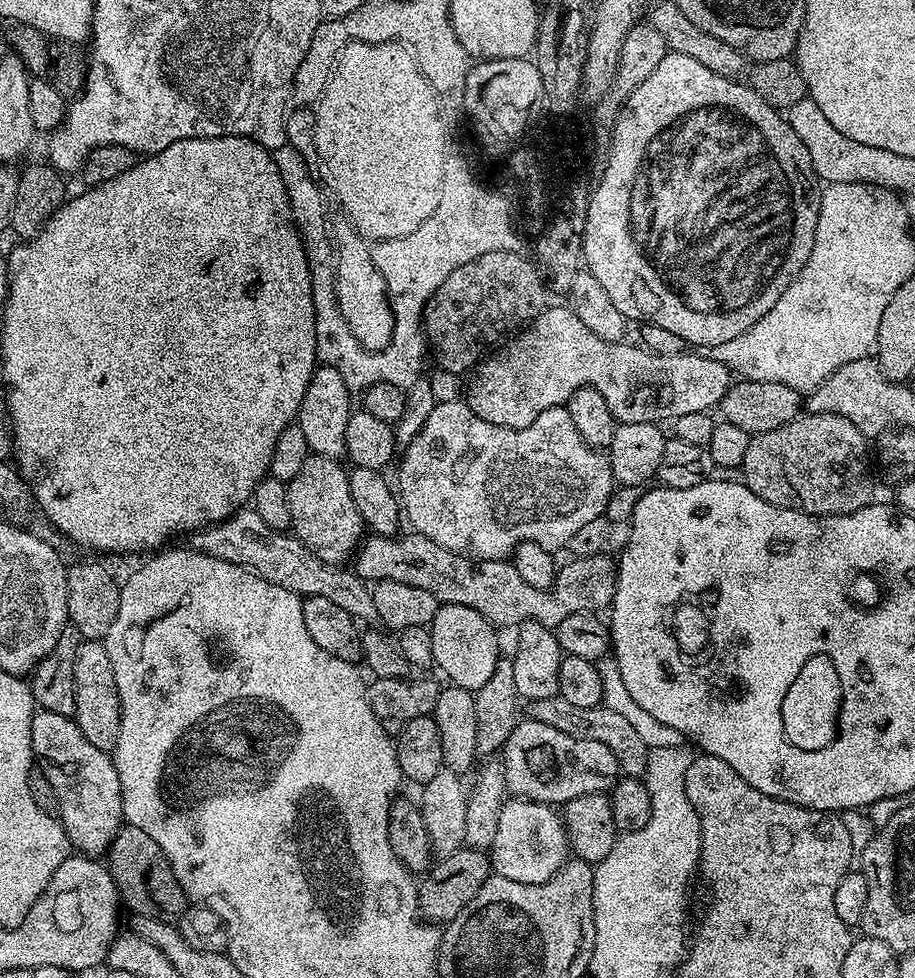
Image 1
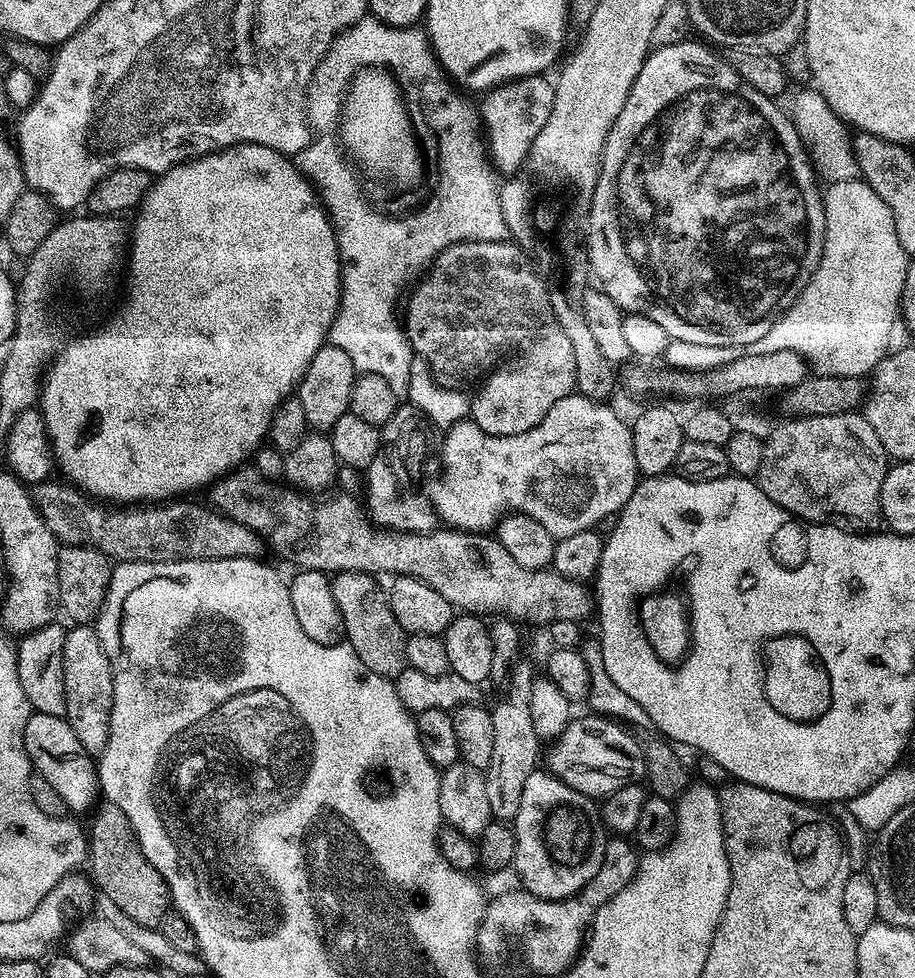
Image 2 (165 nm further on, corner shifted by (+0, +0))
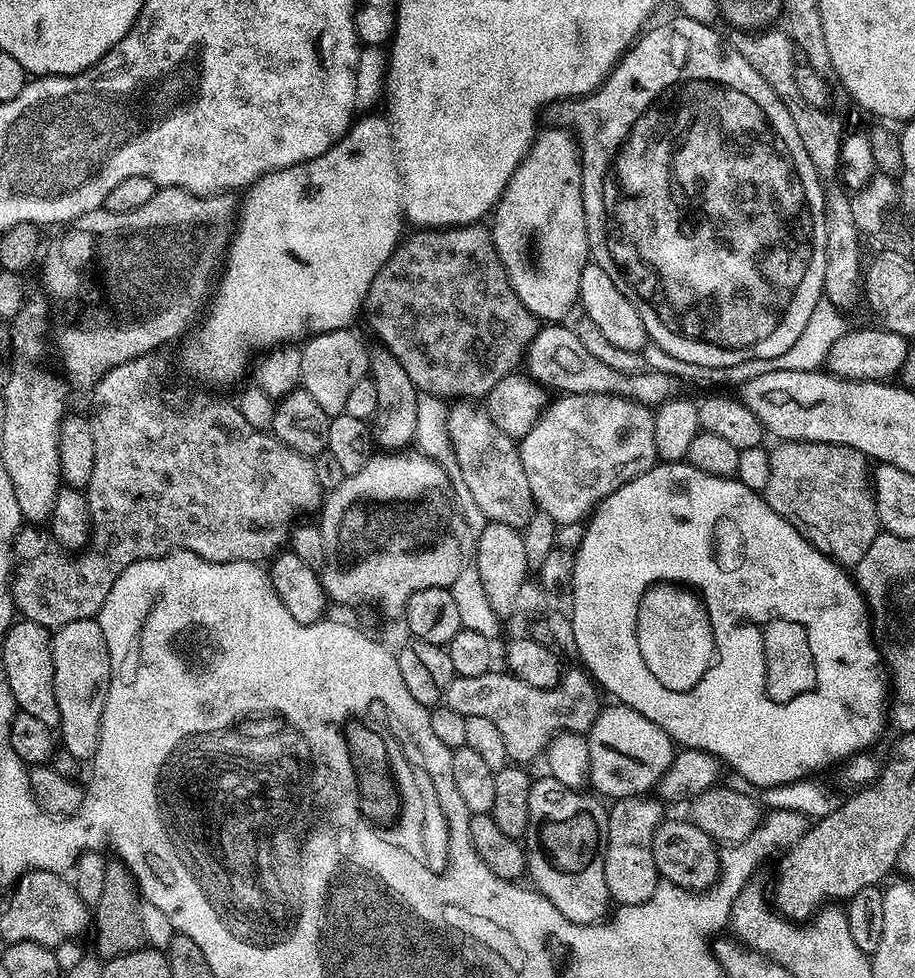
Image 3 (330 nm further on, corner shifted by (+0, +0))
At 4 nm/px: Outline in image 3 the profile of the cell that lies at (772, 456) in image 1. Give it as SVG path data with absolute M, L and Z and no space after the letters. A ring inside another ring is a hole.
M790 440L775 446L770 452L770 482L762 494L770 510L789 520L837 564L862 562L862 554L882 531L868 457L850 446L826 442Z

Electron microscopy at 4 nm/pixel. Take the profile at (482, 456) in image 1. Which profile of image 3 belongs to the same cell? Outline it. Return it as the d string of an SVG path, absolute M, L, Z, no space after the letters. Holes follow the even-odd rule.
M564 394L553 399L540 416L538 423L519 441L518 447L530 490L539 511L547 514L557 525L583 521L595 512L614 490L638 478L658 463L654 446L655 411L624 396L610 394Z

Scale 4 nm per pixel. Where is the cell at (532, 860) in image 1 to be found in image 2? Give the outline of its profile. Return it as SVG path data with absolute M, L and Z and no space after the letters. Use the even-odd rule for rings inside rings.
M537 770L526 778L514 827L514 869L524 883L521 885L543 900L567 900L579 894L598 874L610 839L609 829L602 823L601 805L593 797L566 786L548 770Z

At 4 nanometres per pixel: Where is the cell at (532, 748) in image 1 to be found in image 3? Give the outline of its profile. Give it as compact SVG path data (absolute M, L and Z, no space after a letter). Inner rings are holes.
M619 702L611 706L613 708L605 707L601 711L586 734L590 750L588 780L593 784L591 787L601 797L623 798L651 793L648 791L651 788L653 791L668 772L674 755L674 741L661 728L654 726L650 718L642 718L638 710Z

